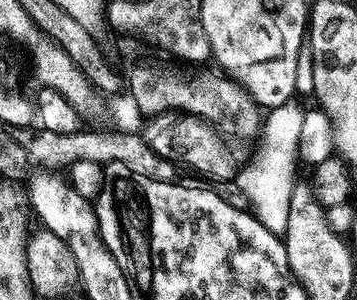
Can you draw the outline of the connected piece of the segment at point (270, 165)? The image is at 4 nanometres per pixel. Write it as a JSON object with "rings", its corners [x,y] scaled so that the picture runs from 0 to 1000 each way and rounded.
{"rings":[[[821,330],[748,373],[728,437],[734,470],[695,553],[672,577],[667,570],[655,597],[669,637],[700,670],[709,713],[737,737],[779,730],[796,743],[804,730],[829,607],[824,543],[832,550],[840,427],[857,373],[835,340]]]}

